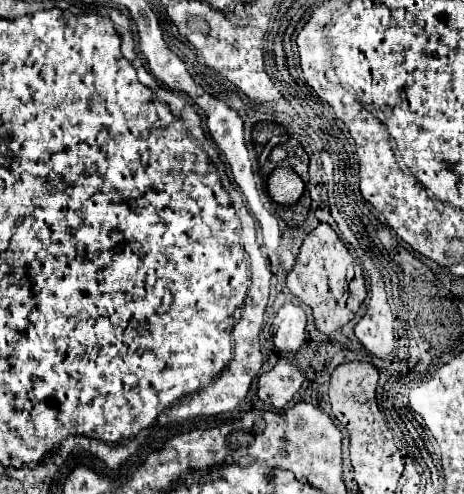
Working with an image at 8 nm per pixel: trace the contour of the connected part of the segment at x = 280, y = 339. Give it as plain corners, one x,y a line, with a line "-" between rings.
285,302
271,324
273,344
277,352
293,354
305,342
305,312
299,304

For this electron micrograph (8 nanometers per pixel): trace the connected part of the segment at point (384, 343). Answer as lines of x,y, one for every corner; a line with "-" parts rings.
371,290
369,306
355,326
355,336
375,356
385,358
393,350
393,314
385,290

